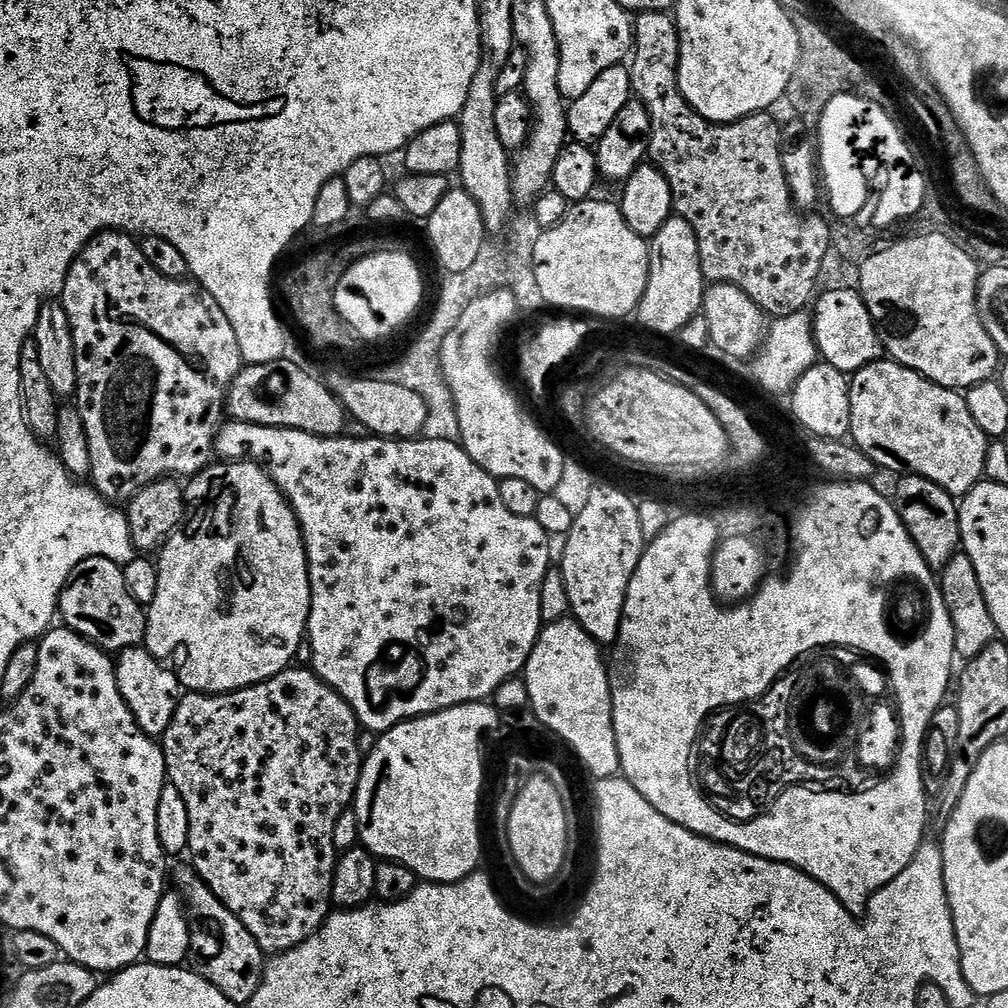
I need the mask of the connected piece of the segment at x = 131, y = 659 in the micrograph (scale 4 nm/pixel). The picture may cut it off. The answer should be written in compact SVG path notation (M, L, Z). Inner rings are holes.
M143 646L126 648L119 653L114 660L116 666L116 681L118 690L130 710L130 714L136 720L136 725L147 736L153 738L163 737L165 730L176 713L176 707L182 695L182 685L176 673L167 665L156 661Z

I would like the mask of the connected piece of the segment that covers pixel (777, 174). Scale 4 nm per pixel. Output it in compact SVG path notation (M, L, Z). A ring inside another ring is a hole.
M668 12L635 13L632 26L632 42L634 51L630 56L628 73L630 74L630 82L632 83L635 99L644 104L650 114L648 156L651 163L660 169L661 174L666 178L666 182L669 183L670 194L673 196L673 213L681 216L686 222L690 222L690 226L698 238L698 254L702 262L705 281L714 284L733 284L738 286L738 290L750 294L750 298L754 298L754 302L758 307L772 318L790 316L795 312L805 311L813 303L814 297L817 295L818 287L816 288L816 283L822 280L823 260L828 250L832 247L834 232L830 226L828 229L828 224L822 217L812 216L816 214L805 214L801 209L797 208L792 200L792 191L786 182L786 174L782 170L782 158L780 157L781 125L779 123L776 125L776 120L772 117L773 113L771 111L755 112L752 116L736 120L733 124L712 124L706 118L698 115L688 105L684 95L680 93L680 82L676 78L676 69L680 66L680 35L676 29L675 19Z

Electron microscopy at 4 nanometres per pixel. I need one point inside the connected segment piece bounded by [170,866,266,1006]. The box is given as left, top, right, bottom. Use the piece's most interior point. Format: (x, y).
(221, 950)

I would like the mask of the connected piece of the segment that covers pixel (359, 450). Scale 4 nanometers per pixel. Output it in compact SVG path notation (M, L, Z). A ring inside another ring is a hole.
M233 419L221 423L220 430L216 434L214 452L221 461L255 462L261 465L296 512L296 521L299 522L300 533L304 536L304 549L308 555L308 577L312 587L312 605L308 615L308 630L306 633L306 648L307 651L308 648L312 651L312 661L310 661L312 671L320 679L325 680L351 706L361 729L368 729L377 734L386 733L394 726L404 724L408 720L415 720L417 716L429 716L435 712L441 712L447 708L462 706L463 704L478 704L491 701L493 694L498 690L498 686L502 686L502 682L519 677L523 673L526 662L530 658L530 654L540 637L540 629L542 627L540 618L542 614L542 582L546 578L549 568L553 567L554 564L554 556L552 560L553 541L550 539L548 532L542 530L542 526L538 526L538 522L533 517L518 518L518 514L510 514L510 510L506 510L506 505L502 503L502 494L500 493L497 477L492 476L486 470L482 470L482 466L475 464L470 458L470 454L466 454L464 447L457 443L455 439L452 439L453 441L424 440L425 438L413 438L411 440L385 440L383 438L367 438L368 440L344 439L334 436L311 436L302 430L258 426L250 422L238 422Z

